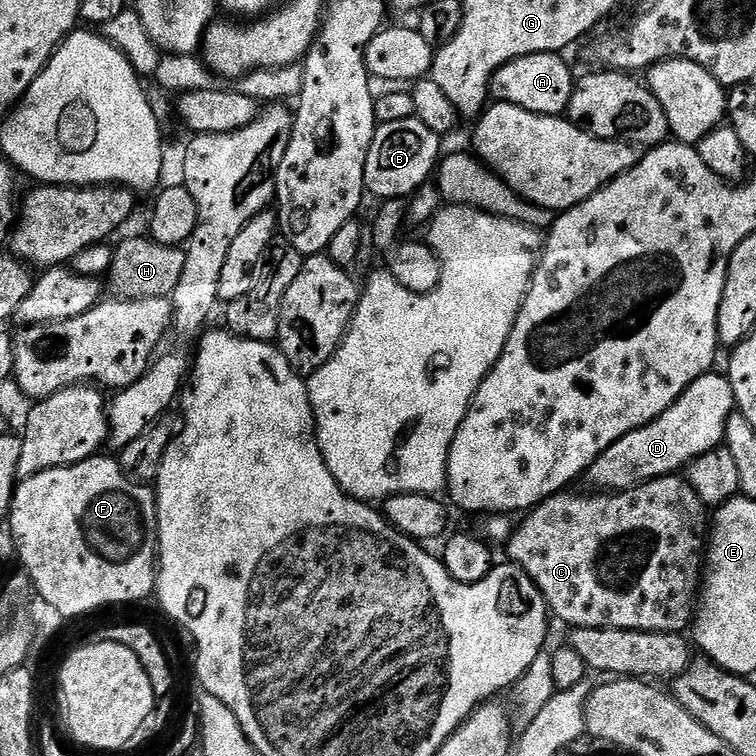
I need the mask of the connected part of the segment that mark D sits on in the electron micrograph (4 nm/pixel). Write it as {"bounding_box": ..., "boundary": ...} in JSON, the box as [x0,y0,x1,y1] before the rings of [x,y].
{"bounding_box":[586,371,737,494],"boundary":[[[719,371],[708,372],[702,378],[698,378],[689,386],[654,422],[618,438],[618,442],[610,445],[605,452],[601,452],[599,458],[593,462],[586,473],[586,480],[593,484],[593,489],[599,490],[604,494],[613,492],[629,492],[632,488],[637,488],[640,484],[645,484],[647,480],[657,480],[663,476],[670,476],[687,469],[688,463],[710,450],[721,447],[724,443],[726,426],[728,419],[737,411],[734,390],[730,386],[727,375],[718,374]]]}

